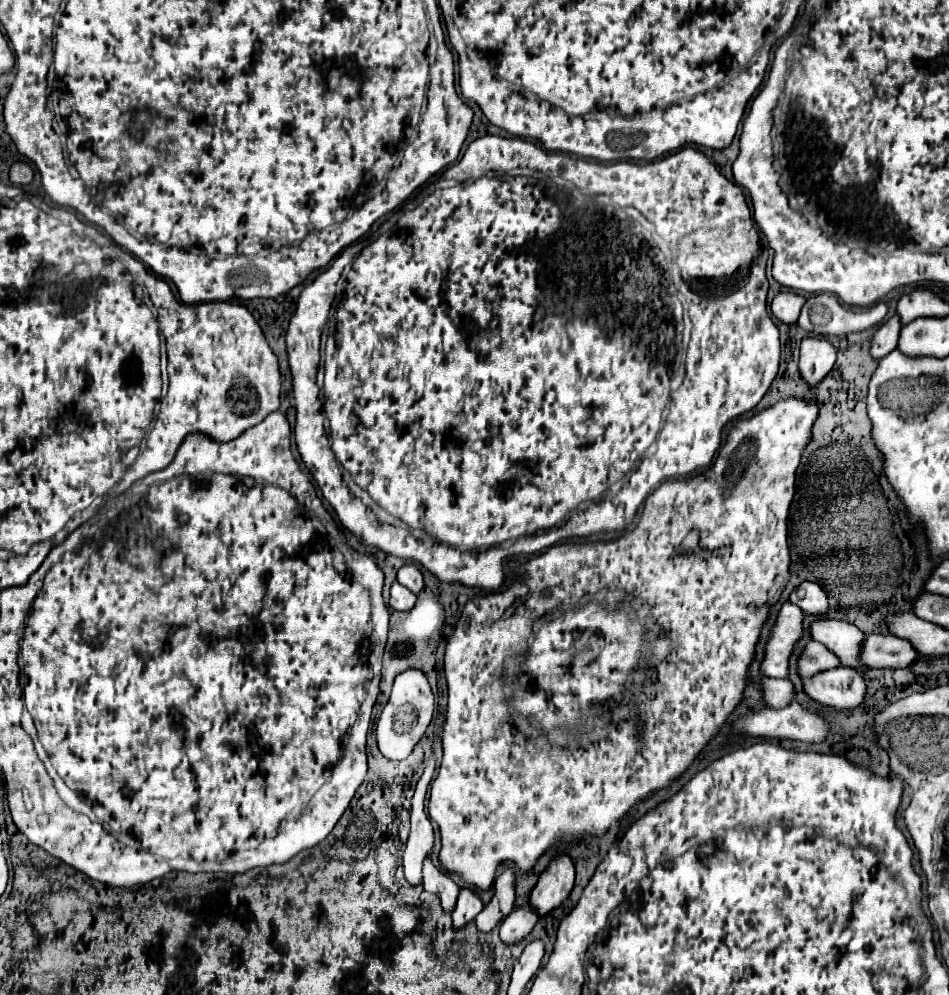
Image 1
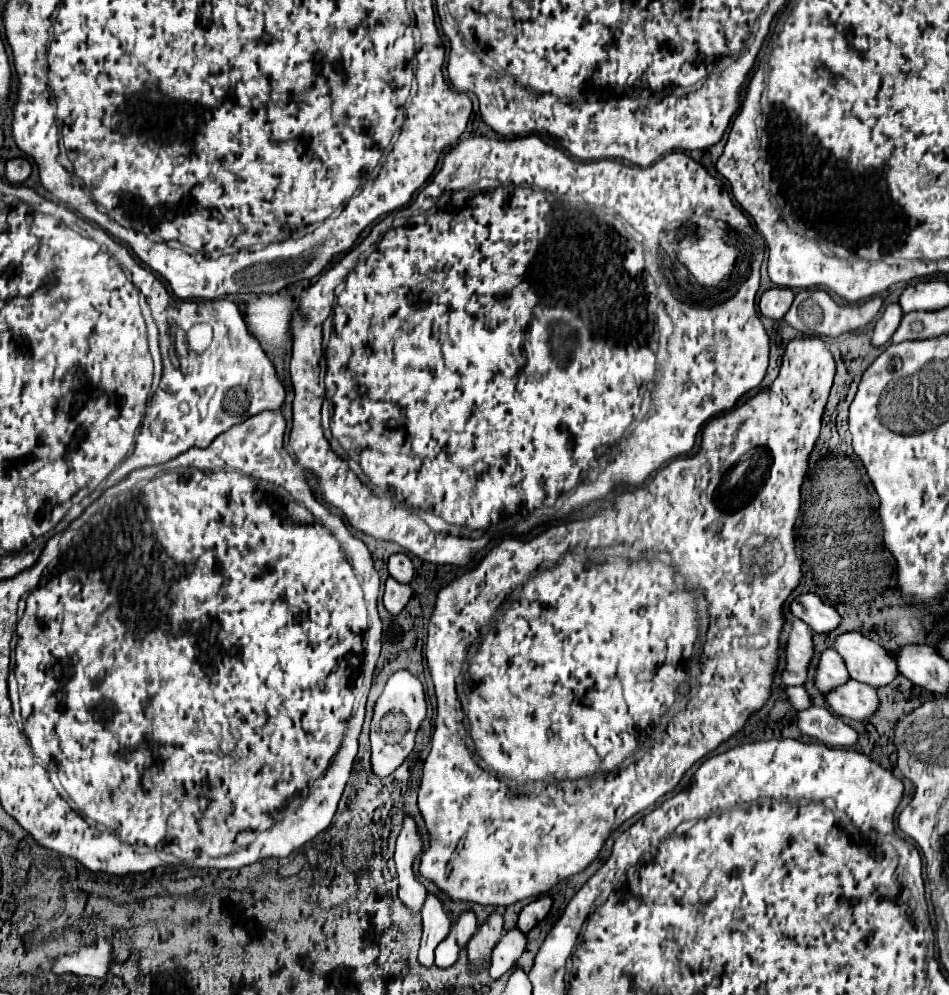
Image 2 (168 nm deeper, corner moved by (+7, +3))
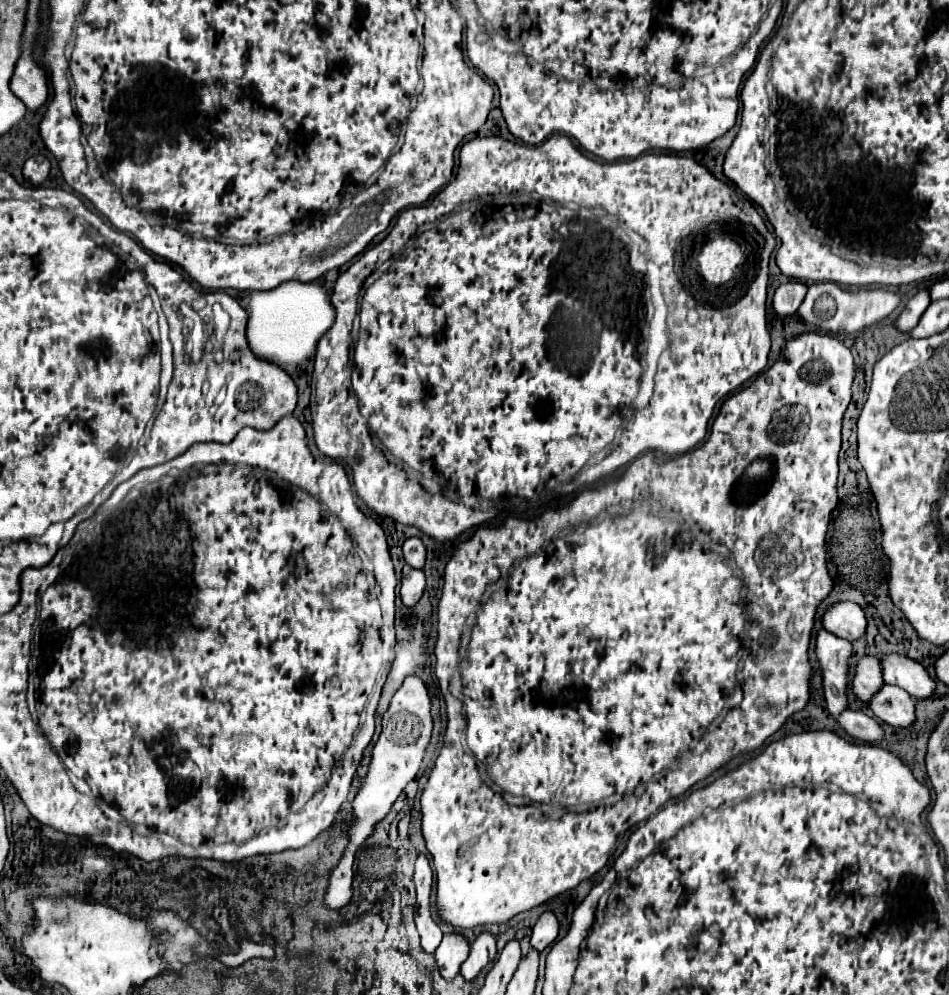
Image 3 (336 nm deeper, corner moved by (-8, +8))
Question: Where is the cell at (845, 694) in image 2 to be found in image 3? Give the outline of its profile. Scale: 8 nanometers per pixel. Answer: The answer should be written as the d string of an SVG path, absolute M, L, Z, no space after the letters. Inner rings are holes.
M884 685L880 693L872 697L868 707L874 711L878 719L882 719L884 723L892 727L908 729L916 721L916 713L914 713L916 703L904 689L894 685Z

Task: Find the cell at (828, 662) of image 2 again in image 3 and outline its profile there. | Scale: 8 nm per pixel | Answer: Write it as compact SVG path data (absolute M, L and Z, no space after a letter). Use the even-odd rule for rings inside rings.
M870 655L862 657L856 667L856 675L852 679L854 695L858 699L862 699L864 703L868 703L872 699L872 695L876 695L882 687L884 687L884 677L882 677L880 661Z

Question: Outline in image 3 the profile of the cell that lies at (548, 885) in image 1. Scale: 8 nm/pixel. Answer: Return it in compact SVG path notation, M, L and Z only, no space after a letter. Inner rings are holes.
M544 913L538 919L538 923L534 925L530 945L536 951L544 951L548 945L554 943L556 937L558 937L558 921L556 921L556 917L552 913Z

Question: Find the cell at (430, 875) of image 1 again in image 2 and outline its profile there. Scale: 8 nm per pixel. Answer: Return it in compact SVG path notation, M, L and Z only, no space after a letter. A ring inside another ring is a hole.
M431 892L425 898L421 914L423 914L423 938L421 938L421 948L419 948L419 962L423 966L431 966L435 960L433 952L437 944L449 934L451 920L443 902Z

